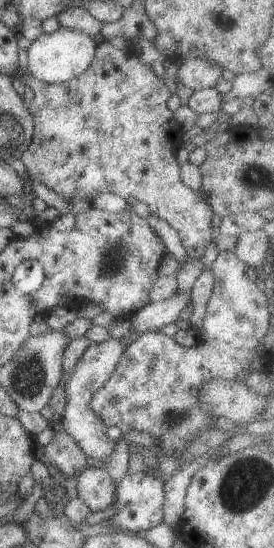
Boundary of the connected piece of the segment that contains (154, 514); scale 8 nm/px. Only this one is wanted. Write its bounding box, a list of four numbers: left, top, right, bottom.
[112,471,164,532]

